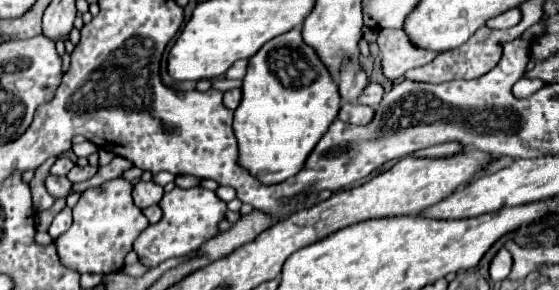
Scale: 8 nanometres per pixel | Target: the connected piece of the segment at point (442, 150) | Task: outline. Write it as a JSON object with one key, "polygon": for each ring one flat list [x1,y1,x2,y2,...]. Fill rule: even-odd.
{"polygon":[[444,143,444,145,436,145,436,147,428,147,424,151,418,151,414,153,416,157,448,157,448,155,454,155,462,151,462,145,456,145,456,143]]}

